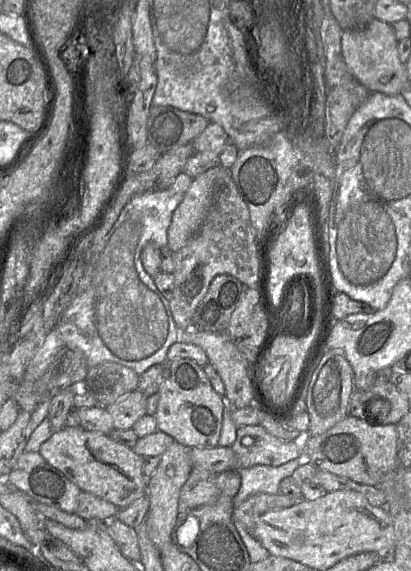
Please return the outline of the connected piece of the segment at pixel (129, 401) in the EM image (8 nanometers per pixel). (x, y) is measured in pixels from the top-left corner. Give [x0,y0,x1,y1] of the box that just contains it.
[106,389,147,430]

